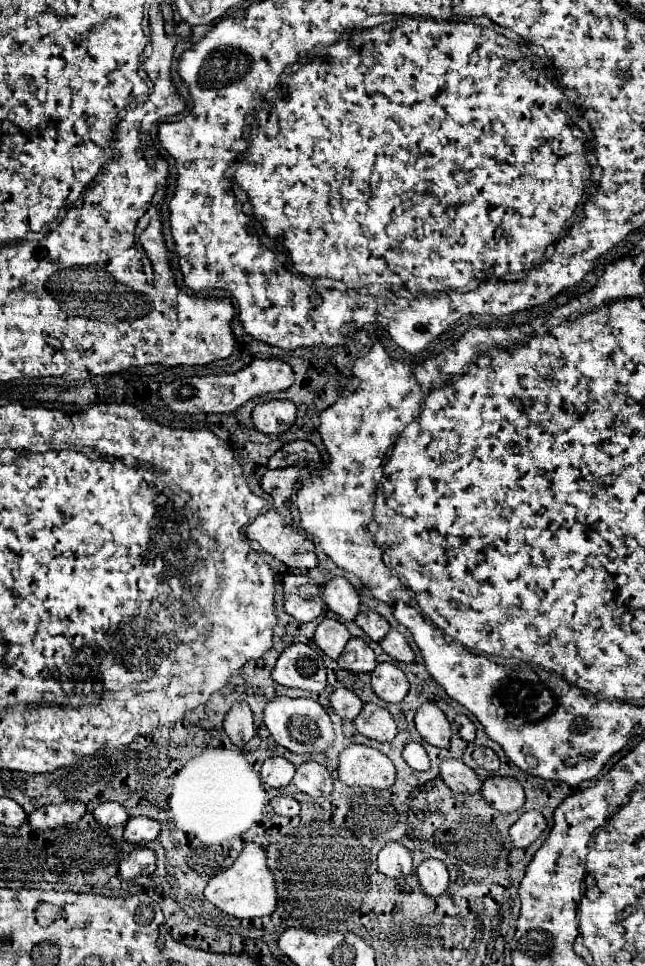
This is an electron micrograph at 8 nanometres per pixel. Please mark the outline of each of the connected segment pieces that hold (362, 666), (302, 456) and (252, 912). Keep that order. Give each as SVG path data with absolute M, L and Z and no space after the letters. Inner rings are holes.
M350 638L342 656L336 660L340 668L352 672L372 672L376 666L374 650L362 638Z
M296 440L296 442L282 446L278 452L274 452L268 460L268 468L272 468L272 470L274 468L286 468L286 466L294 466L294 464L300 464L306 460L318 462L320 460L318 448L306 440Z
M254 842L244 844L244 848L238 854L238 858L234 860L234 864L230 868L226 868L222 874L216 874L208 882L208 886L204 890L206 900L210 900L214 906L218 906L224 914L230 914L236 918L270 916L278 906L278 884L266 862L268 862L268 856L258 844L254 844Z

